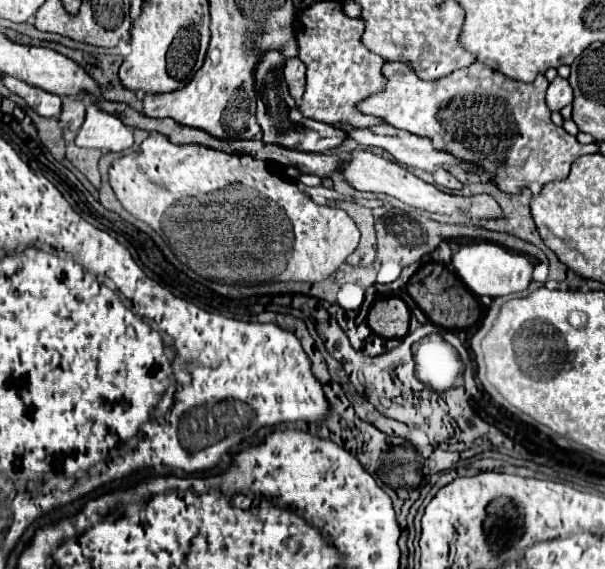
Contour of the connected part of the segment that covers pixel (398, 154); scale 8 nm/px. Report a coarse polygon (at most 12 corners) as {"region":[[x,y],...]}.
{"region":[[387,125],[333,127],[363,147],[381,147],[397,163],[453,167],[455,159]]}

